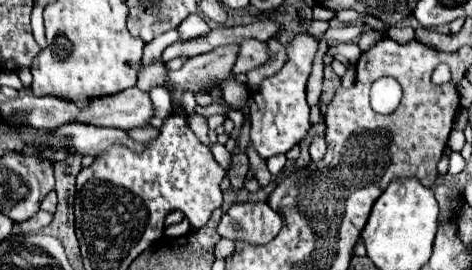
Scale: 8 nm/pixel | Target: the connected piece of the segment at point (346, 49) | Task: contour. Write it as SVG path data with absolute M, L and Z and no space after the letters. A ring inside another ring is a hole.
M339 43L337 46L330 47L327 52L327 55L342 54L350 62L356 63L361 56L361 50L357 44L354 43Z

